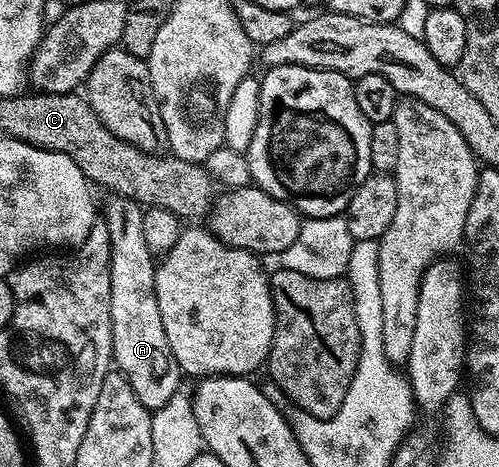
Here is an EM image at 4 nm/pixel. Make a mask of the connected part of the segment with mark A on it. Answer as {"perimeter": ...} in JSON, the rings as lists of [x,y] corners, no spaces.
{"perimeter":[[[118,195],[110,196],[109,206],[103,213],[107,223],[107,235],[111,239],[111,331],[113,332],[113,365],[131,383],[139,403],[150,411],[159,409],[182,388],[183,374],[175,355],[171,355],[171,343],[167,343],[167,331],[163,331],[163,315],[159,315],[159,299],[155,295],[155,256],[148,250],[143,235],[144,212],[137,202]]]}

